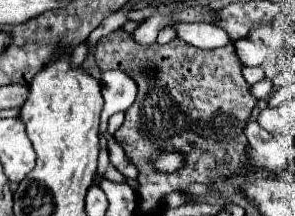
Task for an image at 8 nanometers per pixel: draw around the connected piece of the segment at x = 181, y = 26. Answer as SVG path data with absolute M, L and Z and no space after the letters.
M173 21L168 25L175 27L179 39L199 49L219 49L229 43L229 39L225 37L225 31L217 29L217 25L185 23L185 21Z

